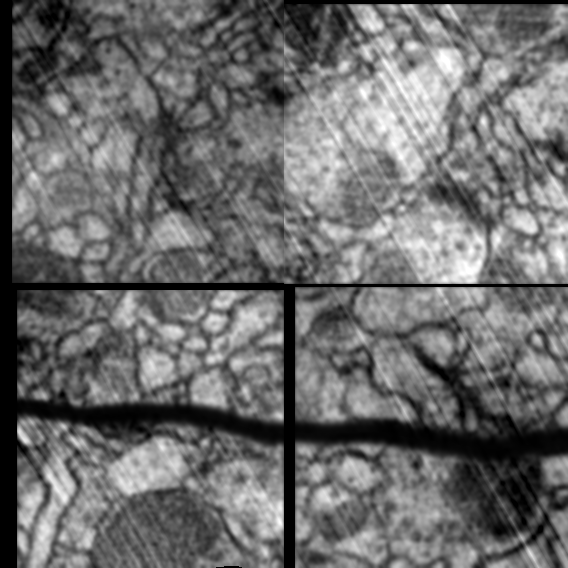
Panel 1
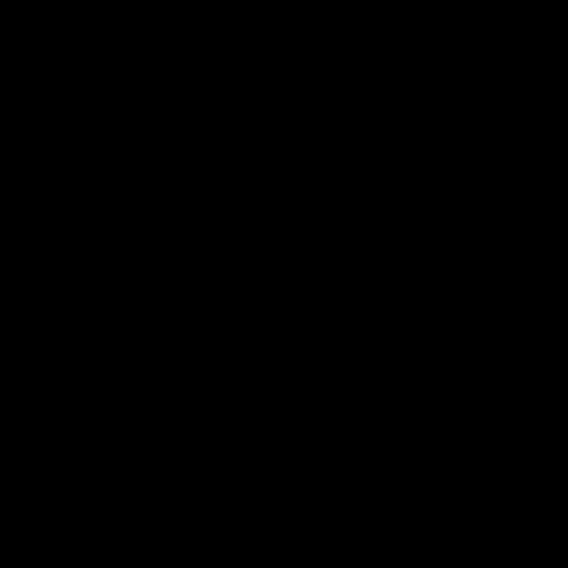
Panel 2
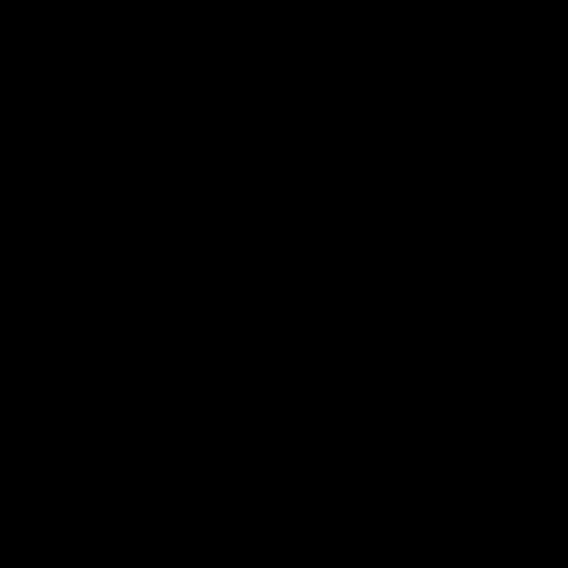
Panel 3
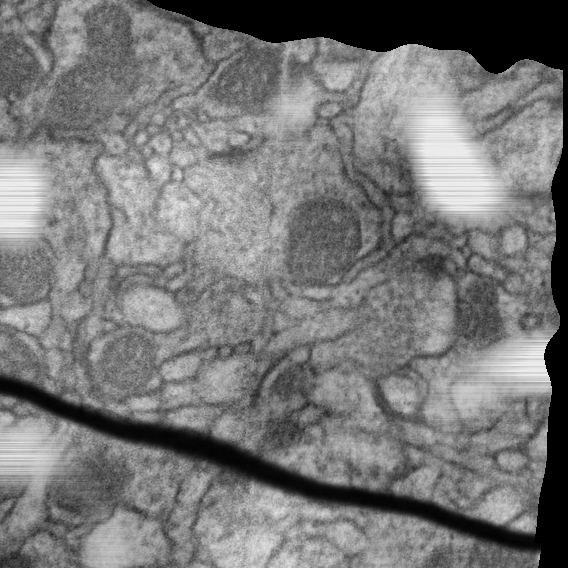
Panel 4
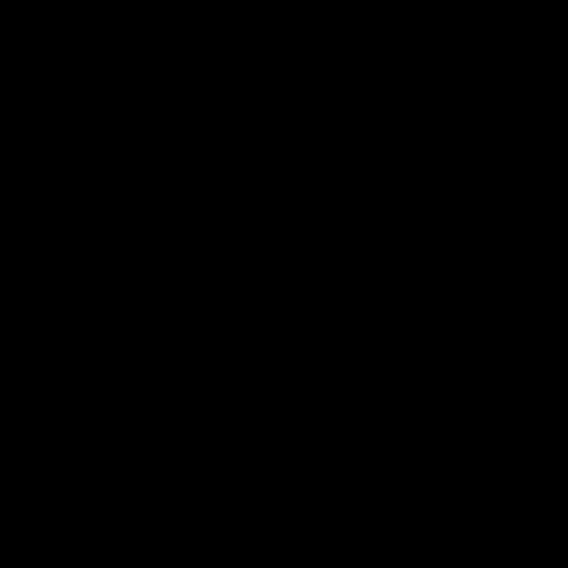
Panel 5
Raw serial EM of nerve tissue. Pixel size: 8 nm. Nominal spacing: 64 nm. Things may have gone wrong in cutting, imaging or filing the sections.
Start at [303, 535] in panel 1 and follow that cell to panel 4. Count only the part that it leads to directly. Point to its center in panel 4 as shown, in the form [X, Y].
[290, 567]

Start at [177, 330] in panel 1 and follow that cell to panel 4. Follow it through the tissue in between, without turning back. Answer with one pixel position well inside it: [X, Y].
[150, 402]

